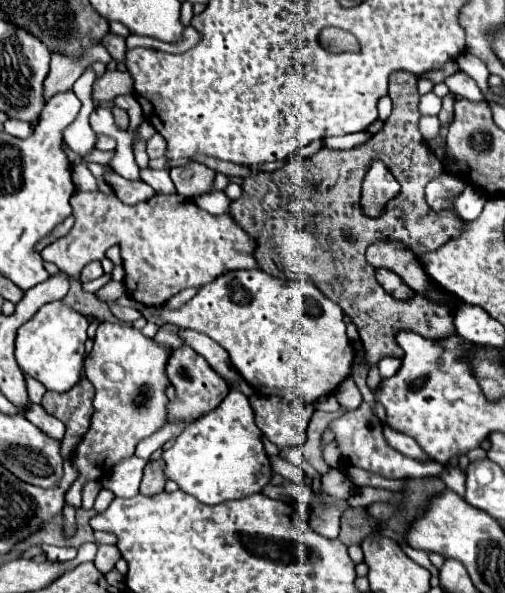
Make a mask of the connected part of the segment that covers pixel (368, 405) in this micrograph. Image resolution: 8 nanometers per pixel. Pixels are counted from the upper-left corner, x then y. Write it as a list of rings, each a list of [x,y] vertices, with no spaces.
[[[359,364],[357,368],[353,368],[353,372],[355,372],[355,382],[357,382],[359,390],[363,392],[363,402],[361,402],[361,406],[357,410],[345,412],[339,418],[335,418],[335,420],[329,422],[329,430],[333,430],[333,434],[335,434],[335,440],[337,440],[337,446],[341,450],[343,460],[345,462],[349,460],[349,466],[363,468],[363,470],[373,472],[373,474],[379,474],[383,478],[423,478],[423,476],[439,476],[447,484],[447,488],[453,490],[463,498],[466,490],[466,474],[463,474],[457,466],[445,468],[439,462],[417,462],[413,458],[403,456],[401,452],[397,452],[395,448],[391,448],[387,444],[387,440],[383,436],[383,422],[375,414],[375,402],[377,402],[377,398],[367,388],[367,384],[365,384],[367,368],[361,368],[361,364]]]

